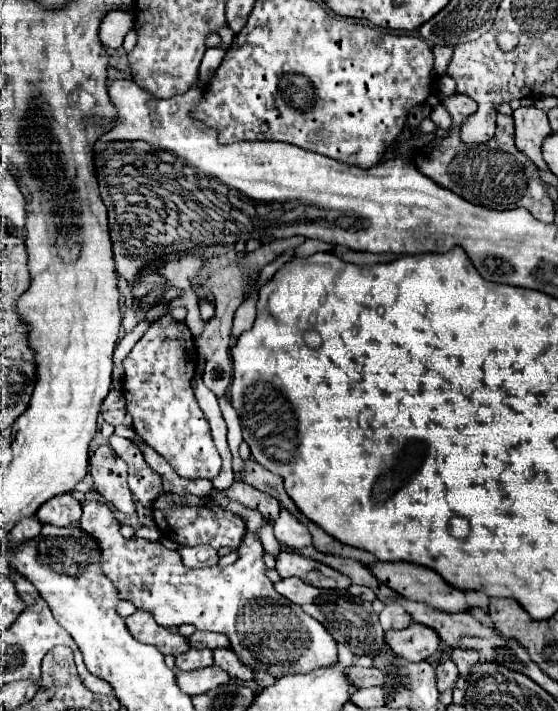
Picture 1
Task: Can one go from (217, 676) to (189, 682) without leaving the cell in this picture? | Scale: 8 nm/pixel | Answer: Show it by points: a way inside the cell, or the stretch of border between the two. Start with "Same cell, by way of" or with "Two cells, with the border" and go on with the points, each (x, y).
Same cell, by way of (204, 680)

